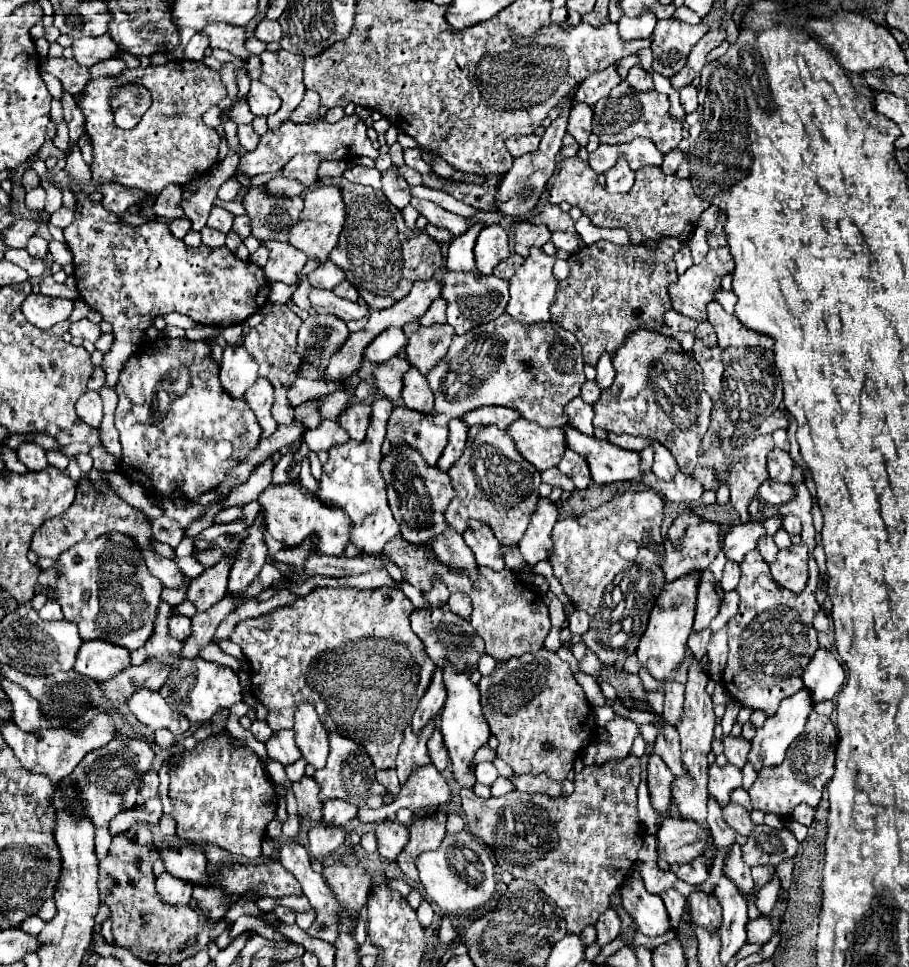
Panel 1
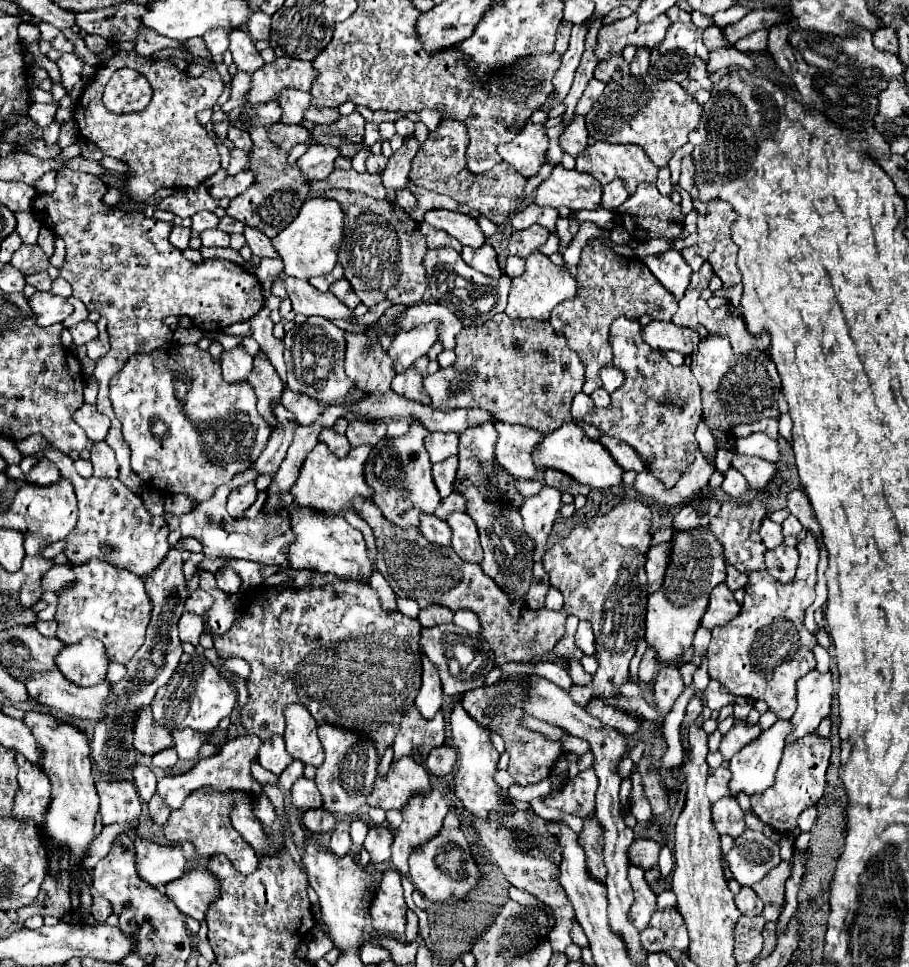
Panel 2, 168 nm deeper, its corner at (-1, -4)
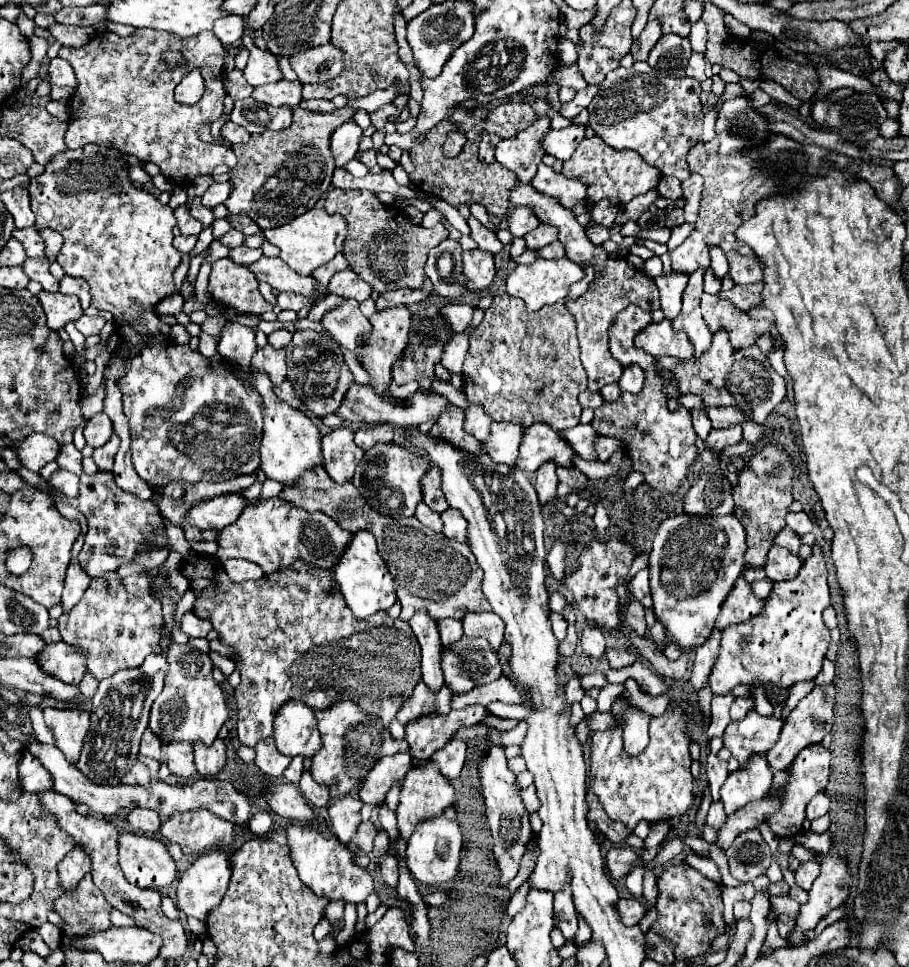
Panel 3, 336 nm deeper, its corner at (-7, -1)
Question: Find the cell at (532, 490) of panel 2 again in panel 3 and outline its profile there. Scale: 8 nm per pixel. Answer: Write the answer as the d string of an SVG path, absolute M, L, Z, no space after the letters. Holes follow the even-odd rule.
M454 410L454 414L442 414L442 420L438 420L430 428L428 436L434 442L450 442L454 448L466 450L470 454L482 454L482 444L464 432L464 410Z

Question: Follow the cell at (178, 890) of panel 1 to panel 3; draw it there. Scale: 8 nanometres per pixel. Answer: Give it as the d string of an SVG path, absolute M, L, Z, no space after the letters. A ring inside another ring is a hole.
M210 852L202 854L178 880L178 890L176 890L176 904L178 908L192 918L206 920L208 914L222 902L228 890L228 880L230 880L230 864L228 856L224 852Z

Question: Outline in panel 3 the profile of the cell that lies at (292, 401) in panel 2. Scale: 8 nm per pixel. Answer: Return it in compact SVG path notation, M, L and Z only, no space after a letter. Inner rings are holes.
M284 380L280 386L274 386L274 392L276 392L276 396L280 400L284 400L286 404L290 404L292 408L304 408L302 400L294 394L294 388L292 388L292 384L288 380Z

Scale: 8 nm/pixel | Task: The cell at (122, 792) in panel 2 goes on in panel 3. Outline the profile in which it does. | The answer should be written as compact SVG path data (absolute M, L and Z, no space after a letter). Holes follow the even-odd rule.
M130 808L126 810L126 822L130 824L132 832L142 832L142 834L156 834L160 828L160 816L154 814L154 810L144 810L144 808Z

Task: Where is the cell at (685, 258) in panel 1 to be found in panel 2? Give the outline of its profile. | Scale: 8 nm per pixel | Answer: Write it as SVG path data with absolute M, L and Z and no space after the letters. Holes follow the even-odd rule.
M678 251L650 255L644 259L644 263L650 267L652 275L664 285L664 289L668 289L676 299L682 299L682 295L690 283L692 269L680 257Z

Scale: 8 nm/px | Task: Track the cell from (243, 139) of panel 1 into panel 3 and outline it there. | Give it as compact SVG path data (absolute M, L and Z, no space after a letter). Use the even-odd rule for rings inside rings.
M228 122L224 128L222 128L222 136L226 140L230 140L232 144L240 144L240 142L248 142L250 140L250 132L234 122Z

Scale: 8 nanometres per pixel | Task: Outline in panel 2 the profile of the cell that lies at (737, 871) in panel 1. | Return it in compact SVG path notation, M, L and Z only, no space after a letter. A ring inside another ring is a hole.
M744 887L736 897L736 907L740 907L742 915L760 915L762 909L764 909L764 903L762 899L750 889L750 887Z

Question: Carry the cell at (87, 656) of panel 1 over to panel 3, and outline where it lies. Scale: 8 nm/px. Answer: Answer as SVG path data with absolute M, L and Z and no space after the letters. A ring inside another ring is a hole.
M66 642L48 644L46 652L38 656L38 662L46 672L54 674L66 684L80 684L84 674L88 674L86 654Z

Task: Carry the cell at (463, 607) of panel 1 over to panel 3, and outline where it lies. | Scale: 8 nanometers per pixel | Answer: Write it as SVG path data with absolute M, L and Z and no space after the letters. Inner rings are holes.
M470 612L468 616L464 616L462 626L464 626L466 636L470 638L482 636L494 646L494 650L498 650L498 646L504 640L504 622L494 612L488 612L488 614Z

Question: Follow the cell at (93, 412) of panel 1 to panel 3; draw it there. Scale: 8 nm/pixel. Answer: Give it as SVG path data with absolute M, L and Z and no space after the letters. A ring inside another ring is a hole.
M104 412L88 418L88 422L84 426L84 438L86 438L88 446L92 446L92 448L98 448L98 446L106 444L110 440L112 432L114 432L112 420Z

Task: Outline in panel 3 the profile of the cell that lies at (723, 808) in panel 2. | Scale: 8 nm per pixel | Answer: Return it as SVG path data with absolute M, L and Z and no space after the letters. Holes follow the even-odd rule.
M712 802L710 804L710 810L708 810L708 818L706 818L706 824L720 830L724 824L726 824L726 812L724 812L724 806L722 802Z

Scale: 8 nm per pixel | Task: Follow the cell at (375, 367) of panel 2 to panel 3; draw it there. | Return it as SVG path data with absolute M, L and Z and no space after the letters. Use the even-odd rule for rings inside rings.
M346 300L344 306L328 312L322 318L322 326L338 340L342 348L352 350L354 354L358 354L360 350L358 338L370 332L370 322L362 316L362 312L358 310L358 302L354 300Z

